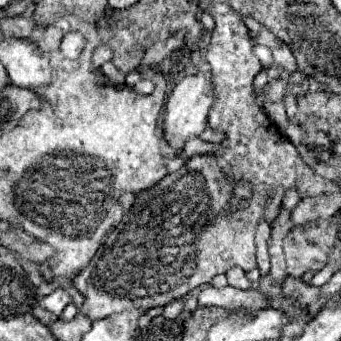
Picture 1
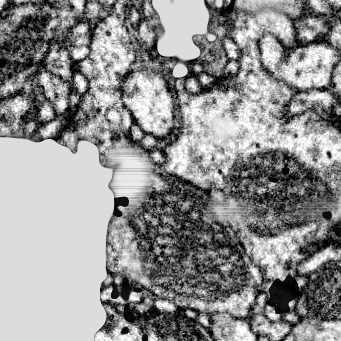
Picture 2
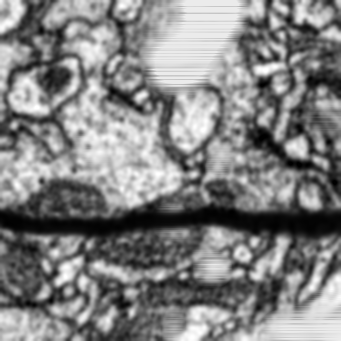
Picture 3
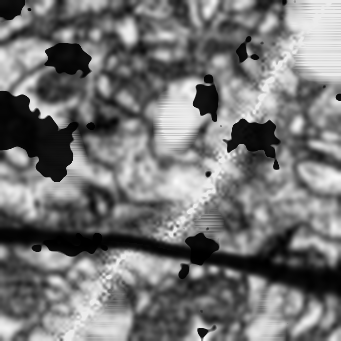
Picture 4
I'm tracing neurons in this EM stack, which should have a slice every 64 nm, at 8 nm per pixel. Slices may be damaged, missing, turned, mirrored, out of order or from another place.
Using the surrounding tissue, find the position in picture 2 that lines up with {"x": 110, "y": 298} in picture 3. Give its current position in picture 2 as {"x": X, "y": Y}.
{"x": 231, "y": 323}

